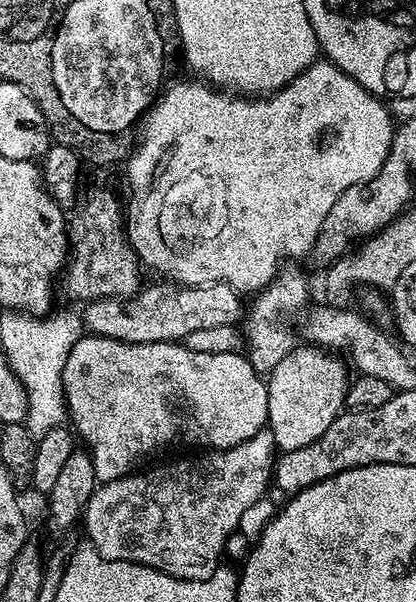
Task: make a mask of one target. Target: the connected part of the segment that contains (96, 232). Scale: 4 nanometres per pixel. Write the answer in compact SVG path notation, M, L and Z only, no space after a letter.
M98 165L93 168L95 187L85 188L76 210L68 219L68 258L60 275L60 287L74 299L91 301L102 298L129 298L139 292L144 281L138 276L140 264L137 255L130 247L130 241L124 230L124 203L112 188L106 187L113 181L113 170Z

